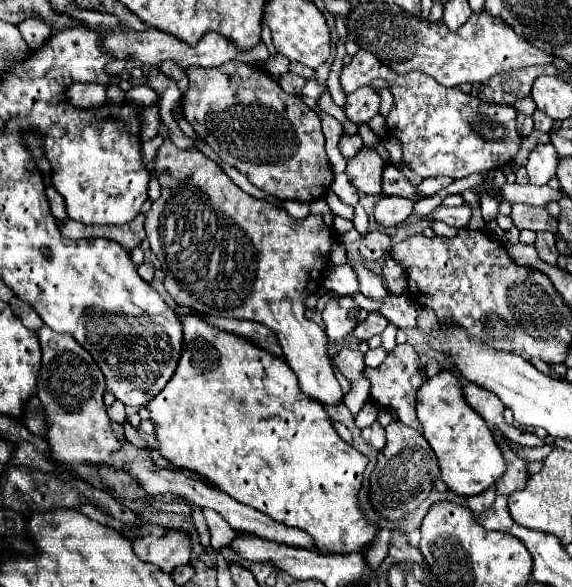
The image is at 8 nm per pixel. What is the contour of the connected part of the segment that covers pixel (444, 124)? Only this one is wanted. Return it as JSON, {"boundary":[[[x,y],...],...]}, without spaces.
{"boundary":[[[363,50],[341,68],[341,86],[347,94],[375,78],[385,80],[393,94],[393,108],[385,118],[387,130],[401,142],[403,162],[419,176],[465,178],[483,170],[497,170],[515,158],[521,134],[515,126],[517,110],[513,106],[483,102],[465,94],[459,86],[443,88],[429,76],[423,76],[423,72],[395,74],[385,64],[379,64],[371,52]]]}

